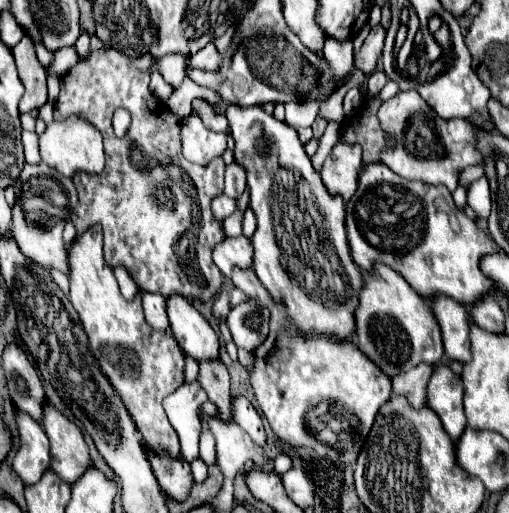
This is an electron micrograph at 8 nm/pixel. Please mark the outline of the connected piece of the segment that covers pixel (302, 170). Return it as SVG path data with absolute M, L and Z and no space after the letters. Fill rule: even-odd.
M228 106L226 118L230 122L230 132L236 140L234 148L236 162L248 174L250 208L254 210L258 220L258 228L252 236L256 276L260 278L260 282L266 286L266 290L272 294L274 300L286 304L288 316L300 332L310 334L314 330L318 334L340 336L340 340L348 338L354 332L354 310L358 306L358 292L362 288L362 272L350 256L346 240L346 222L344 222L346 220L344 200L340 200L340 196L332 196L324 188L320 174L310 164L308 154L304 152L304 146L298 140L298 132L292 126L276 120L274 116L268 116L260 106L252 108ZM280 192L284 192L286 196L286 244L280 244L276 238L272 204L270 204L270 200L276 200L276 196L280 196Z

